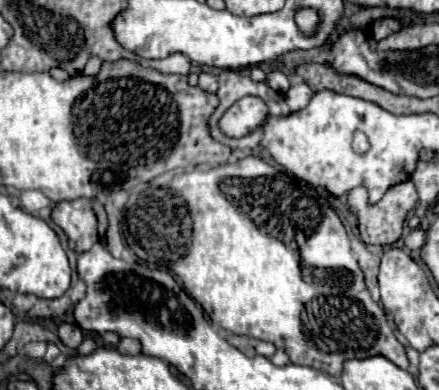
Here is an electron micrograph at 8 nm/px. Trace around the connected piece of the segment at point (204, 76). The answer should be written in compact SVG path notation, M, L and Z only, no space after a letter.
M202 72L198 86L200 86L204 92L216 92L216 90L218 90L218 78L216 78L214 74Z

